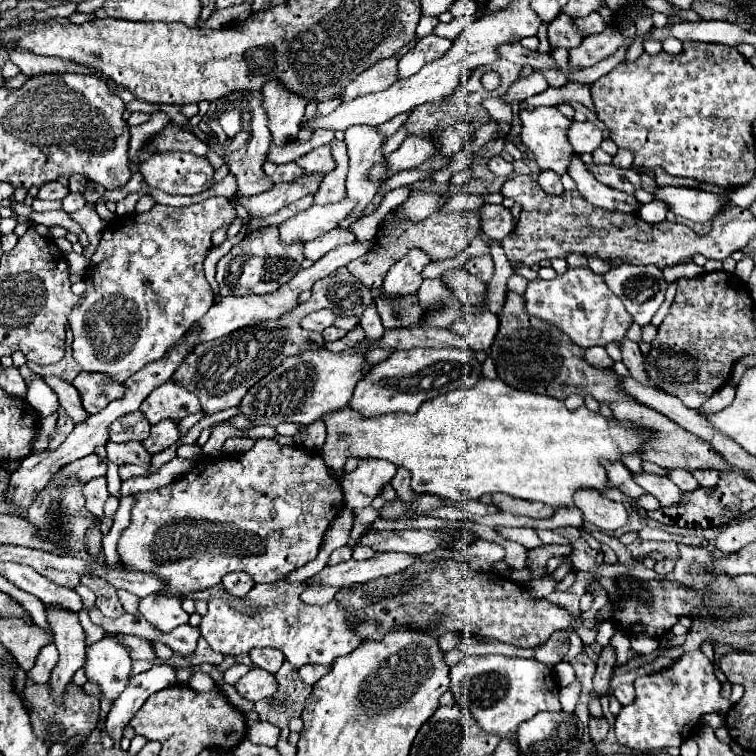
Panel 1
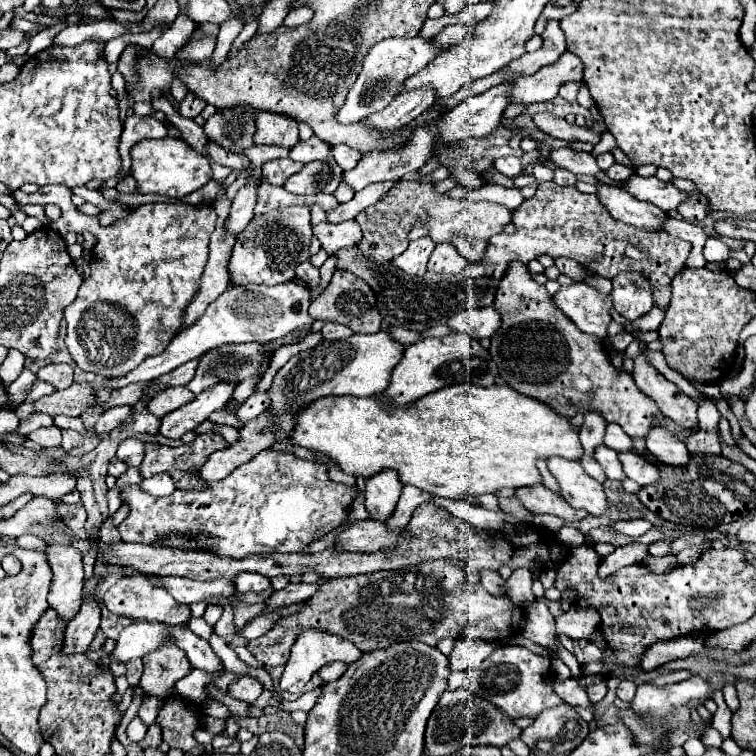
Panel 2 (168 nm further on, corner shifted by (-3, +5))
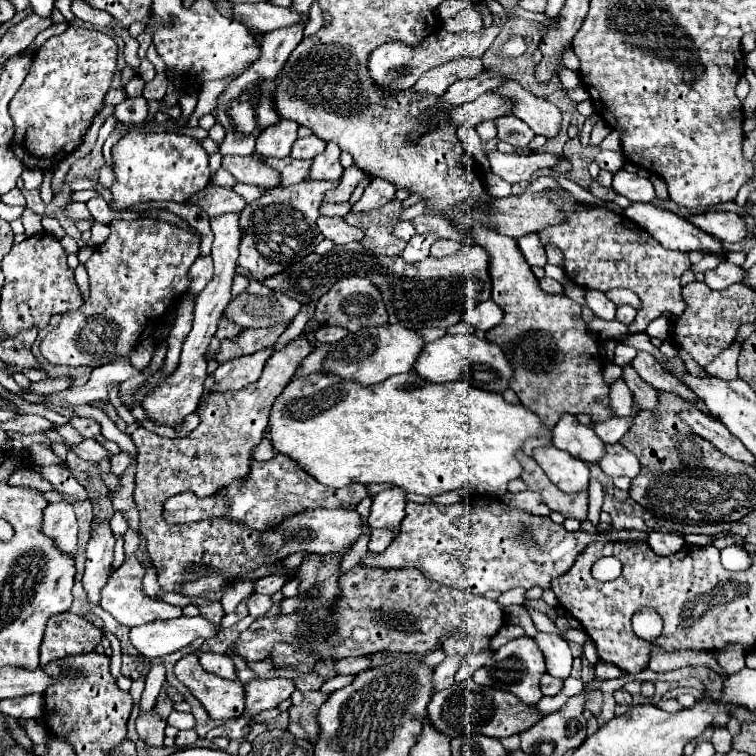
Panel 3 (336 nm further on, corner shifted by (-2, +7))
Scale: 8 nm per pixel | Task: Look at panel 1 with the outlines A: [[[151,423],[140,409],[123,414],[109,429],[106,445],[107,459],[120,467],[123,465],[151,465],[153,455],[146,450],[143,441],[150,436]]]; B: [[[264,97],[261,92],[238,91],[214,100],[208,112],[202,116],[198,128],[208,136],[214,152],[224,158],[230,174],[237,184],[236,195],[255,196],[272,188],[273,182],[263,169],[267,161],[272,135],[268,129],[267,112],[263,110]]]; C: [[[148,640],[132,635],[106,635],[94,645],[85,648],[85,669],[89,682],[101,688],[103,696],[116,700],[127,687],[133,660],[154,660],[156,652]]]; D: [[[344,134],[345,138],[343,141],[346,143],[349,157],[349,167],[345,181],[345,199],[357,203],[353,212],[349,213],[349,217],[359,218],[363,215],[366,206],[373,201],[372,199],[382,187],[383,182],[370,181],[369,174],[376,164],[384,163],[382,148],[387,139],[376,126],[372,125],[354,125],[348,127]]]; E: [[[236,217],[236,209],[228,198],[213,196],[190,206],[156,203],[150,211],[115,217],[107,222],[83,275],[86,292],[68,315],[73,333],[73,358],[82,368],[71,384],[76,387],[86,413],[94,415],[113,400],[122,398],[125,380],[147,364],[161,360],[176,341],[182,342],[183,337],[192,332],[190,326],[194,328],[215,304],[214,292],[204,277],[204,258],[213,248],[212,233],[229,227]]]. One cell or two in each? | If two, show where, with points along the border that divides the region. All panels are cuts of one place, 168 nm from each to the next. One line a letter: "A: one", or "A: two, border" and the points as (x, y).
A: two, border (109, 441), (137, 440), (142, 442)
B: one
C: two, border (117, 635), (124, 647), (133, 659)
D: one
E: two, border (82, 371), (103, 373), (112, 380), (122, 384)

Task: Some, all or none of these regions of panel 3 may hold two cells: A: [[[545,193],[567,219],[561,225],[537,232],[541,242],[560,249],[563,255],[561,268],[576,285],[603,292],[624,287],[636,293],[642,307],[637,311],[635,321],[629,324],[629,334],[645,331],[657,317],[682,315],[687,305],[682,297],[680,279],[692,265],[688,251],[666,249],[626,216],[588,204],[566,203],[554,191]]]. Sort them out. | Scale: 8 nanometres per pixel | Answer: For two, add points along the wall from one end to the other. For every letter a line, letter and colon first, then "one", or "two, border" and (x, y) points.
A: one

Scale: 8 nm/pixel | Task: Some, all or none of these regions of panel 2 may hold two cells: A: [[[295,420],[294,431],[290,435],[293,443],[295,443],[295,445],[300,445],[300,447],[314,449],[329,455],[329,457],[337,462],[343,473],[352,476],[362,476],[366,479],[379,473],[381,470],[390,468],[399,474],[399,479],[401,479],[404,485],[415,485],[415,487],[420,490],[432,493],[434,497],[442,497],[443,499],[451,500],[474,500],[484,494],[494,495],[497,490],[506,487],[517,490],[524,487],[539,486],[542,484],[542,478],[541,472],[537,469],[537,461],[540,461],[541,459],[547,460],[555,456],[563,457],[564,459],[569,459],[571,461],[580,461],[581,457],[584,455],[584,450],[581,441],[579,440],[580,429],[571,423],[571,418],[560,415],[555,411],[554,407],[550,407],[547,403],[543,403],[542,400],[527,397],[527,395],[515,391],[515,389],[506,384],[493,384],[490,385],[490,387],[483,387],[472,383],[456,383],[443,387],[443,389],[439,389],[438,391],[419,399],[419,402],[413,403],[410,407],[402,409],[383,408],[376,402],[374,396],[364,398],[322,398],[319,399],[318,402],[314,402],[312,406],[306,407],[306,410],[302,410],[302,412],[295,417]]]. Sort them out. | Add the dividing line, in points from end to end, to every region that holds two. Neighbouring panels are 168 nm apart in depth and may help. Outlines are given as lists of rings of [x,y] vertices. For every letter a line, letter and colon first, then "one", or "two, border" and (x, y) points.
A: one

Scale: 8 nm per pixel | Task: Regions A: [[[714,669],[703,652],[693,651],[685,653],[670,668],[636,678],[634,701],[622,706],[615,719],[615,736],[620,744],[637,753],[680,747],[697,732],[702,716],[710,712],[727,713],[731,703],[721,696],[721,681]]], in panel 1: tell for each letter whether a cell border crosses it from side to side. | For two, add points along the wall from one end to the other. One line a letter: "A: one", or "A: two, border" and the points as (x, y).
A: one

